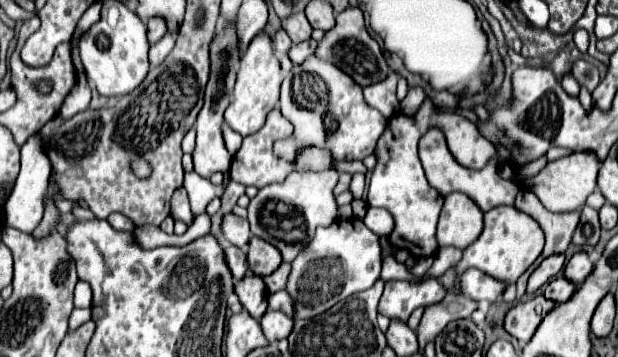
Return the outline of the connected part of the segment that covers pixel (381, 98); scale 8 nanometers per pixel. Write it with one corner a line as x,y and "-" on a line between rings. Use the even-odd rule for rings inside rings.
391,73
385,81
377,83
377,85
369,85
363,89
365,93
365,101
369,107
377,107
385,117
391,117
393,109
391,107
399,107
399,101
395,97
395,87
397,87
397,75

